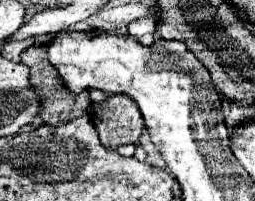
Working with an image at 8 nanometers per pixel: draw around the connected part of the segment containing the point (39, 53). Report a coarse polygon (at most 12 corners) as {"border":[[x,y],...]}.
{"border":[[29,47],[21,63],[41,99],[39,117],[59,127],[87,113],[89,93],[73,95],[47,63],[45,47]]}

